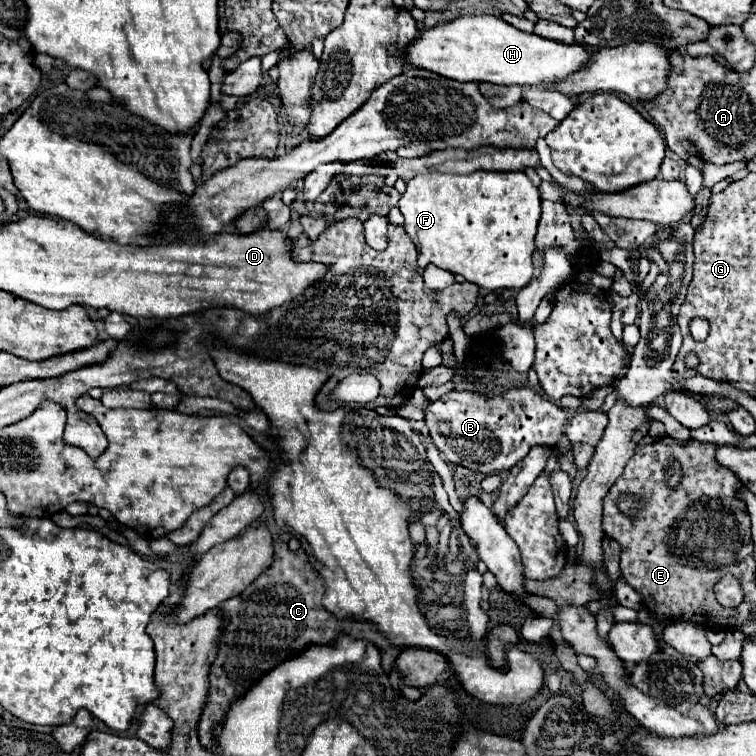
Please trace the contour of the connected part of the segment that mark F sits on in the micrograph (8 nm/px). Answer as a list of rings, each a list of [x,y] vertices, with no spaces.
[[[474,171],[472,175],[420,173],[408,181],[398,207],[404,215],[404,231],[414,245],[418,241],[420,269],[426,269],[426,265],[432,263],[454,275],[462,275],[488,291],[522,289],[530,283],[536,225],[540,219],[540,195],[524,171]]]

